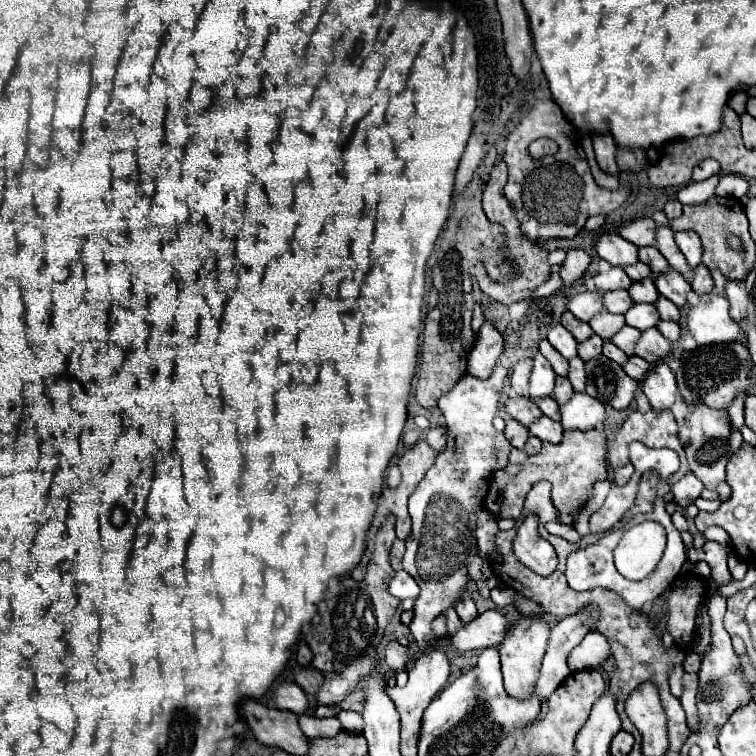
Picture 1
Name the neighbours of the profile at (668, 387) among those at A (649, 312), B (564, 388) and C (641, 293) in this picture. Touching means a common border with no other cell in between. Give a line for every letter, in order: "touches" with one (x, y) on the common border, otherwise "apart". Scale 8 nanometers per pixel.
A: apart
B: apart
C: apart

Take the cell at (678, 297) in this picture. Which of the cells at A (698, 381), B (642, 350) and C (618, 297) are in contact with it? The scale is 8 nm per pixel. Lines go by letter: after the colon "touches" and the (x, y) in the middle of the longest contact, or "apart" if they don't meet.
A: apart
B: apart
C: apart

